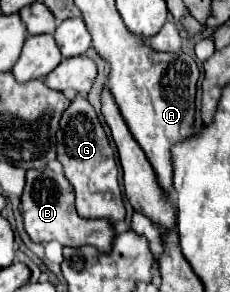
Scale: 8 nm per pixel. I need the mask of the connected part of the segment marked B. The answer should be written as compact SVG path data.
M28 170L26 186L22 192L22 218L24 230L32 238L32 242L60 242L62 246L94 246L100 252L108 252L112 248L114 228L108 220L84 220L78 218L74 208L74 190L64 174L56 174L52 170Z

